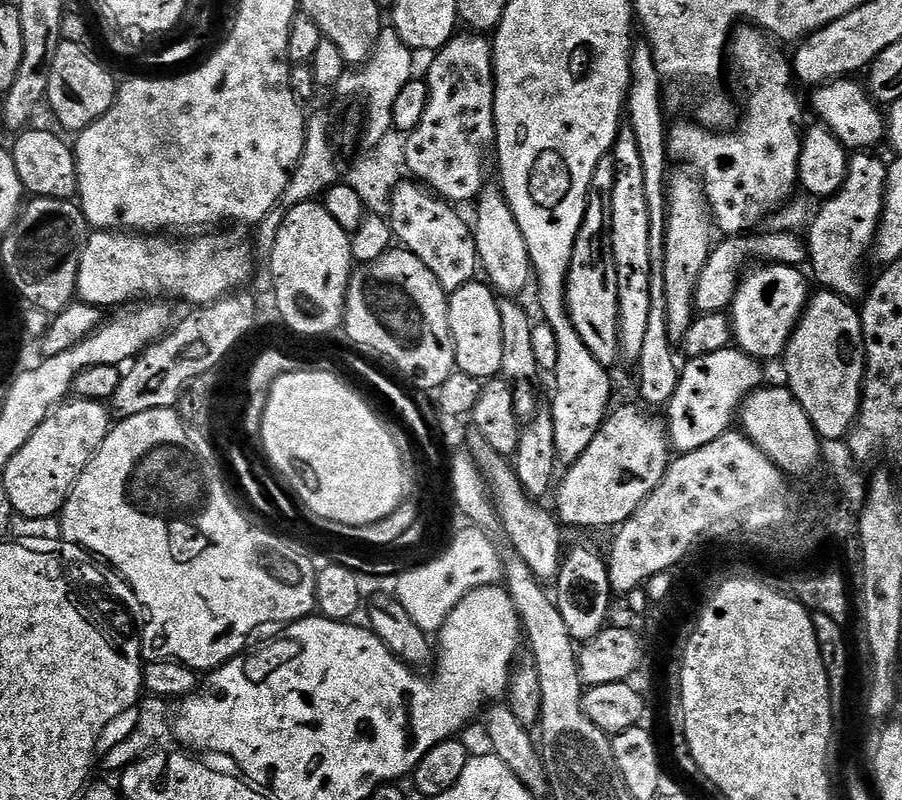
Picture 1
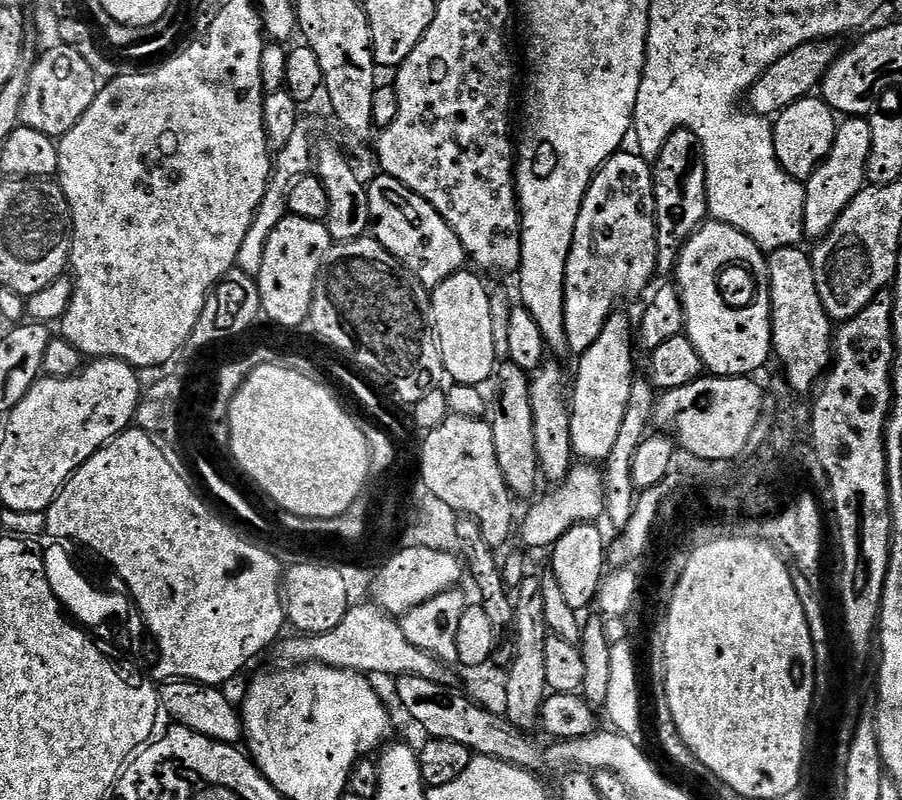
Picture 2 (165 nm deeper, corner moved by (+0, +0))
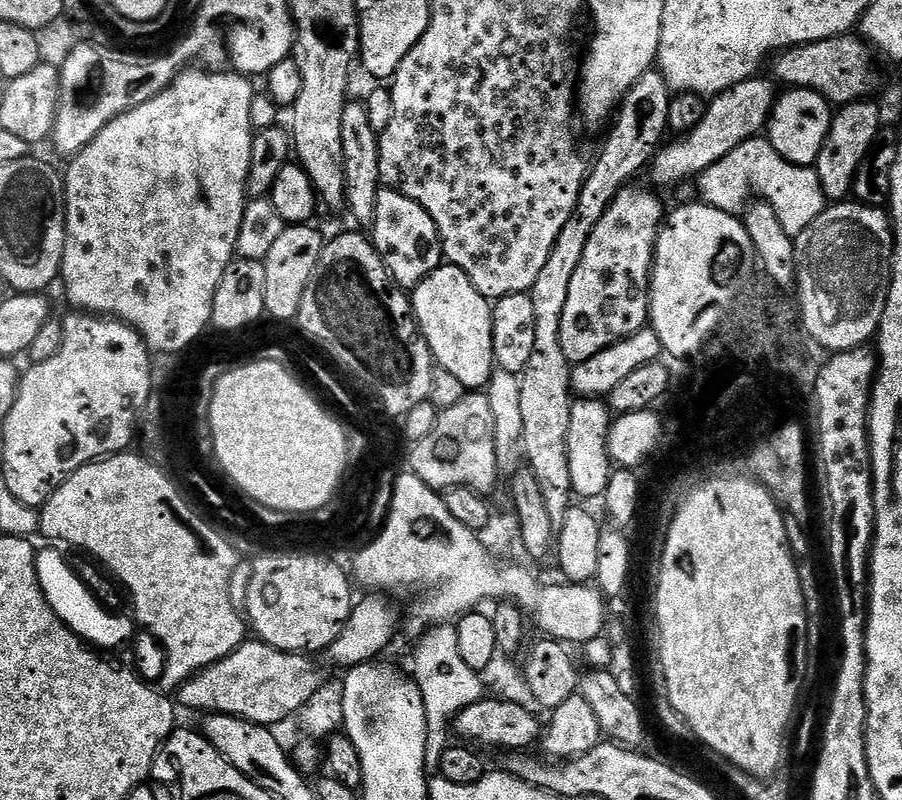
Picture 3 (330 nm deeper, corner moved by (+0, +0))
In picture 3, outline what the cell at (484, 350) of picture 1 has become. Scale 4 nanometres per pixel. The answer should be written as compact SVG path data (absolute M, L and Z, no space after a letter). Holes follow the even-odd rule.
M447 262L441 263L419 286L411 289L410 299L412 315L430 346L433 361L450 370L465 390L483 389L496 363L490 301L474 290L474 282L470 282L461 268Z

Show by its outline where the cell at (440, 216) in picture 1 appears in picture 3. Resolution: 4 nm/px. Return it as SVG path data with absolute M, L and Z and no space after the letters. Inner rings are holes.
M381 187L378 206L374 206L374 222L370 226L370 239L382 258L392 281L399 288L411 290L419 286L442 263L440 235L434 226L434 218L410 198L393 188Z

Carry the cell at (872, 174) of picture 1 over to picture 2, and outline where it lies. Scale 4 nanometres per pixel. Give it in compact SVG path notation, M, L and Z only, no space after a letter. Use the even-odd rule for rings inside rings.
M863 116L844 118L836 125L834 146L830 154L814 170L814 174L804 184L804 235L812 242L819 242L831 232L834 222L858 198L858 194L868 184L868 159L872 135L867 119Z

